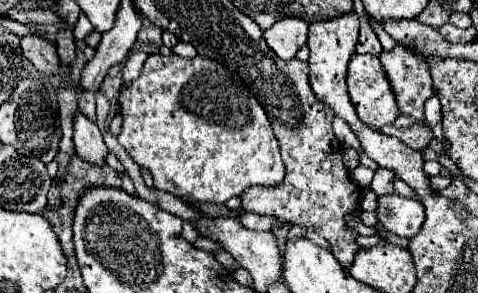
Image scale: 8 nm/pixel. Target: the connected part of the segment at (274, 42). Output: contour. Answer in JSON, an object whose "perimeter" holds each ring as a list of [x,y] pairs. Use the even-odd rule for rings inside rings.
{"perimeter":[[[288,16],[278,22],[274,22],[266,32],[264,40],[268,46],[282,58],[290,60],[296,56],[300,46],[306,44],[306,34],[308,34],[308,22],[300,16]]]}

